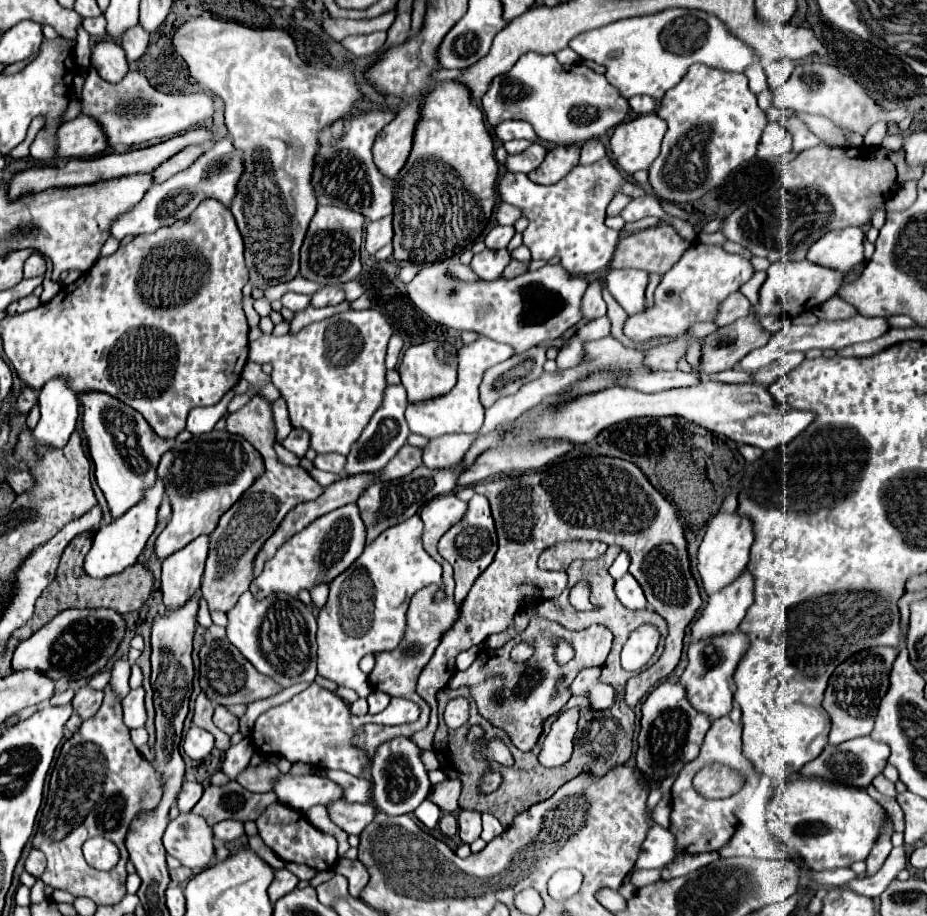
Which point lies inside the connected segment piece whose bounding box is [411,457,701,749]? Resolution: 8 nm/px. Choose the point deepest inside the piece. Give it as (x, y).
(603, 499)

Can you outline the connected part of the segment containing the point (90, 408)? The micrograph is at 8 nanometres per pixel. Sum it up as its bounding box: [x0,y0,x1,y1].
[77,391,175,519]

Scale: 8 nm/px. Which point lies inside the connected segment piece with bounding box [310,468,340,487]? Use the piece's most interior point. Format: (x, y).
(325, 479)

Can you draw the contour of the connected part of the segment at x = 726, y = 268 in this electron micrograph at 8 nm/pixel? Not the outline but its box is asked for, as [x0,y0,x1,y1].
[623,243,753,343]

